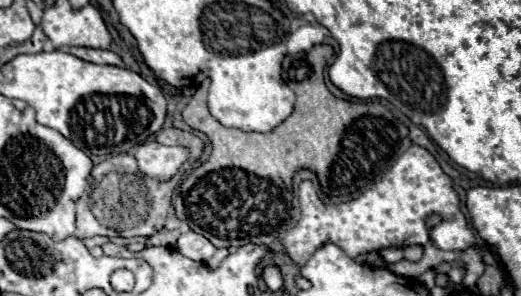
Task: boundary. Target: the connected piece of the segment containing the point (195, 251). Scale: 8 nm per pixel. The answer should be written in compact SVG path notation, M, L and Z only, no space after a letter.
M188 231L188 233L180 235L180 239L176 243L176 251L180 251L182 255L186 255L194 261L208 261L216 253L216 247L204 235Z

